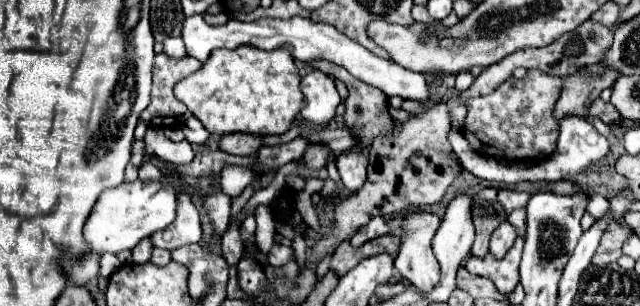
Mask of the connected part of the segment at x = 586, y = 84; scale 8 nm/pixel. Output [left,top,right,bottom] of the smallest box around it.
[554,64,618,122]

